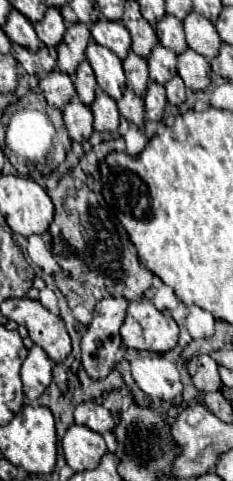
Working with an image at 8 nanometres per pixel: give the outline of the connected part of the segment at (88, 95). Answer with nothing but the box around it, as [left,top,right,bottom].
[73,61,97,105]

